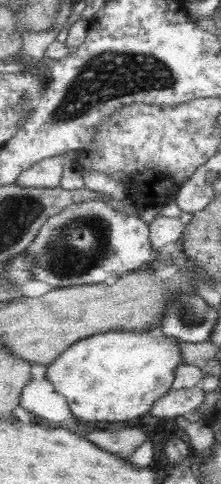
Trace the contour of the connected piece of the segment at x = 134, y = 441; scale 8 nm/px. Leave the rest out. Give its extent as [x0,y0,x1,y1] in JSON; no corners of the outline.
[87,427,147,461]

